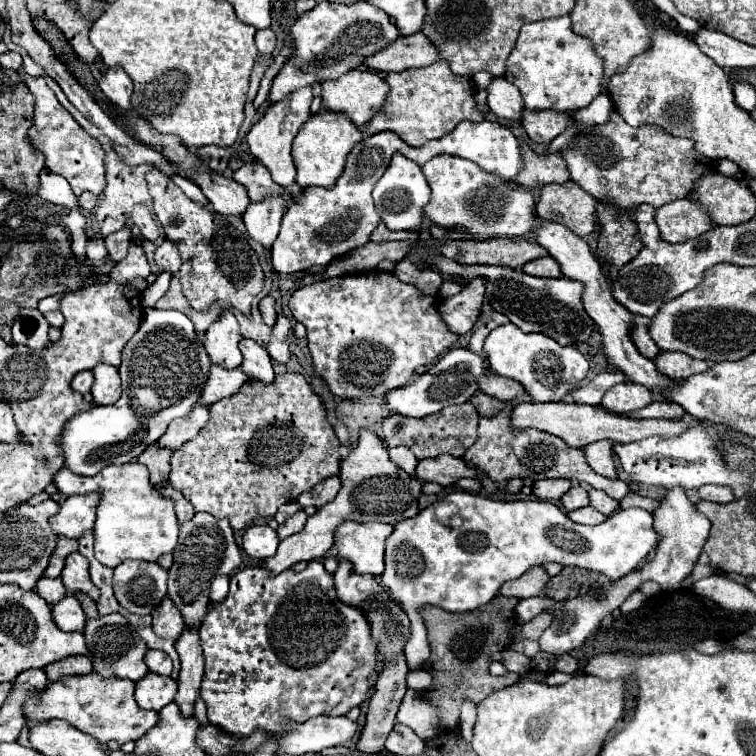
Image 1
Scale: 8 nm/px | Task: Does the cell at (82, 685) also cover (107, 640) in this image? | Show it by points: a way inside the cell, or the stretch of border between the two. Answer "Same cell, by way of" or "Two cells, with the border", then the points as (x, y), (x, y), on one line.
Two cells, with the border (93, 671), (96, 671), (103, 677), (119, 676), (123, 679), (132, 680), (135, 683)

